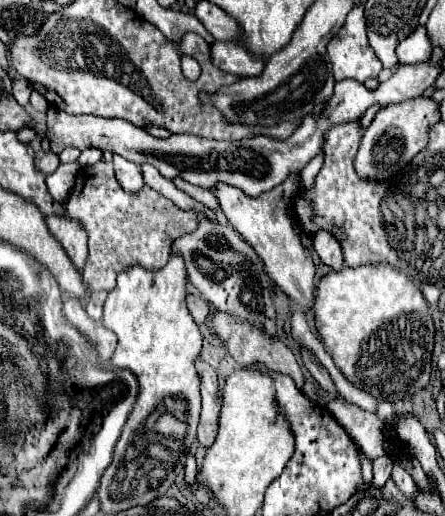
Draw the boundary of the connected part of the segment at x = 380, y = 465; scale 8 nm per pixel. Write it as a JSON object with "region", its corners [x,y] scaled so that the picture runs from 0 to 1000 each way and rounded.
{"region":[[[856,884],[838,891],[838,942],[861,946],[879,922],[879,907],[883,907],[883,891],[874,884]]]}

